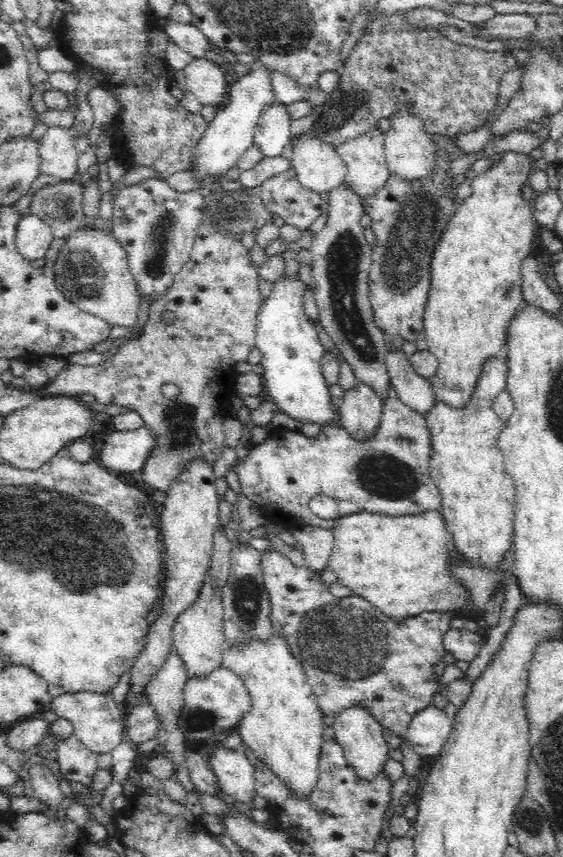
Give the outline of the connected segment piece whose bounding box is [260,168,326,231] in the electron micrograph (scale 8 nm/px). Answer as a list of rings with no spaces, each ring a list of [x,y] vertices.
[[[290,168],[267,181],[261,188],[262,203],[266,210],[284,219],[300,231],[310,228],[321,216],[325,196],[299,184],[296,172]]]

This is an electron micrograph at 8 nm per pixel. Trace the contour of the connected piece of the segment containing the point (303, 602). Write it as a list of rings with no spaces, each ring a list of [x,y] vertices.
[[[276,549],[262,551],[262,574],[271,604],[272,630],[278,632],[281,636],[285,636],[286,641],[289,642],[289,648],[293,656],[301,662],[306,672],[306,680],[316,695],[316,701],[318,707],[323,712],[323,716],[334,718],[338,711],[358,704],[359,706],[365,706],[366,709],[370,709],[370,713],[378,719],[382,727],[390,728],[398,736],[406,735],[414,716],[420,710],[433,706],[432,700],[434,700],[436,692],[446,692],[446,687],[442,686],[438,680],[439,678],[434,676],[434,665],[439,661],[443,661],[443,657],[447,654],[443,641],[444,636],[451,630],[450,620],[452,620],[454,615],[450,612],[425,612],[413,617],[400,617],[399,620],[398,617],[386,616],[386,613],[382,613],[380,609],[376,608],[370,601],[363,599],[362,596],[354,594],[342,598],[333,597],[328,591],[328,585],[322,581],[322,577],[320,577],[318,572],[311,571],[306,567],[294,566],[294,563],[288,557],[282,556]]]

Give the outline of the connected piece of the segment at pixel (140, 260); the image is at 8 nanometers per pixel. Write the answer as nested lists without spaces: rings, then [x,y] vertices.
[[[145,178],[114,198],[110,233],[126,253],[140,299],[145,297],[151,303],[152,299],[164,296],[172,286],[174,276],[189,259],[203,218],[203,198],[208,193],[207,184],[200,191],[180,193],[164,180]]]

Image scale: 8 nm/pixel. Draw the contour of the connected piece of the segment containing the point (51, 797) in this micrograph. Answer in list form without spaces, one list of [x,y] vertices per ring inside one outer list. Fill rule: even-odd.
[[[34,764],[28,768],[28,776],[30,776],[30,786],[34,790],[34,796],[51,810],[56,810],[64,800],[64,796],[60,789],[60,782],[54,777],[50,768],[45,764]]]

